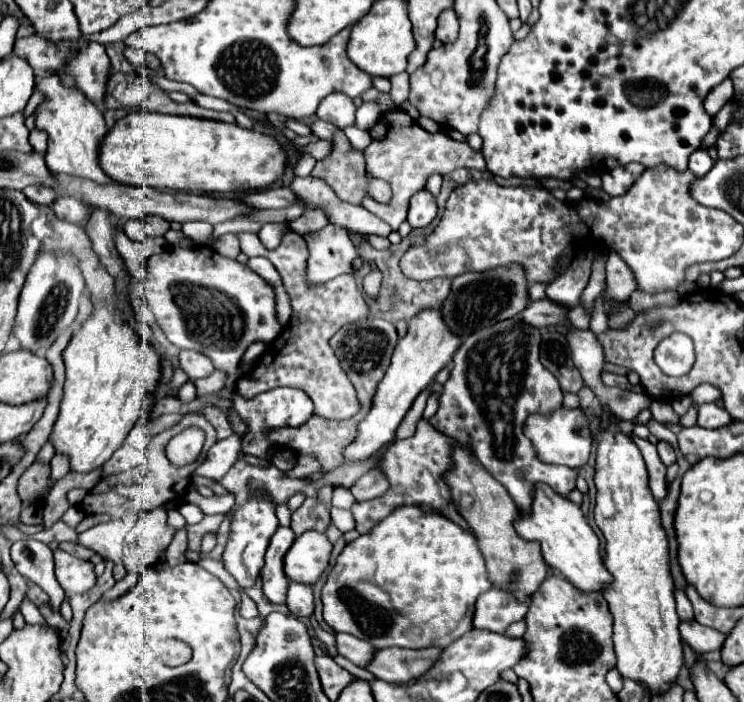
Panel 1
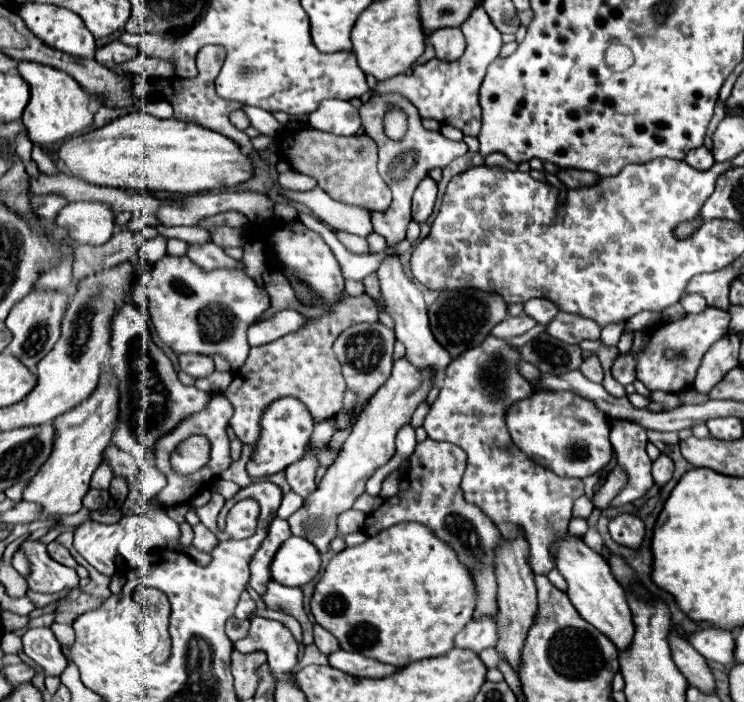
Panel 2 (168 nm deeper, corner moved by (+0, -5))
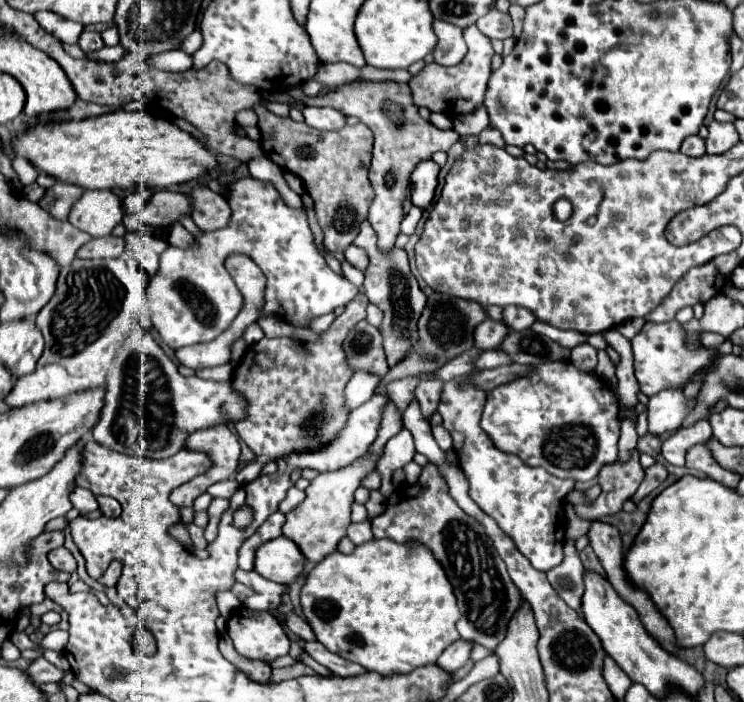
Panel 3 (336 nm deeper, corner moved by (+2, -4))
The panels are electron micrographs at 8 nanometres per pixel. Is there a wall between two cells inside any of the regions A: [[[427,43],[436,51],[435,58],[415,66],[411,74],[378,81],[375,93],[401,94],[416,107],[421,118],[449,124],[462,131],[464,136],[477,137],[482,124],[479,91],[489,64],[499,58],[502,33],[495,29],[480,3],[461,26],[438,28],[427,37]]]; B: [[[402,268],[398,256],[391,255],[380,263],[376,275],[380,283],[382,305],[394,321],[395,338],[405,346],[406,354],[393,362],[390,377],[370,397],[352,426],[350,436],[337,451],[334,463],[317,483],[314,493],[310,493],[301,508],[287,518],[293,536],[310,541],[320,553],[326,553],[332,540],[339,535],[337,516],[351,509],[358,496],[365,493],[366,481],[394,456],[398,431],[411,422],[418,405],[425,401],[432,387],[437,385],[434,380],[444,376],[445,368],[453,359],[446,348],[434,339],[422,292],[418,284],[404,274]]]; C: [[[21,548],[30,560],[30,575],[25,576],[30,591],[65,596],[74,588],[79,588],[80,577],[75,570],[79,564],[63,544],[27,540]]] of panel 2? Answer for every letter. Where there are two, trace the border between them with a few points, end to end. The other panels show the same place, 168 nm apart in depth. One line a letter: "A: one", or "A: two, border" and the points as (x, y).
A: two, border (459, 26), (464, 38), (464, 49), (461, 54), (451, 61), (435, 58)
B: two, border (405, 356), (415, 366), (420, 368), (430, 366), (438, 377)
C: two, border (47, 544), (47, 552), (54, 559), (74, 569)

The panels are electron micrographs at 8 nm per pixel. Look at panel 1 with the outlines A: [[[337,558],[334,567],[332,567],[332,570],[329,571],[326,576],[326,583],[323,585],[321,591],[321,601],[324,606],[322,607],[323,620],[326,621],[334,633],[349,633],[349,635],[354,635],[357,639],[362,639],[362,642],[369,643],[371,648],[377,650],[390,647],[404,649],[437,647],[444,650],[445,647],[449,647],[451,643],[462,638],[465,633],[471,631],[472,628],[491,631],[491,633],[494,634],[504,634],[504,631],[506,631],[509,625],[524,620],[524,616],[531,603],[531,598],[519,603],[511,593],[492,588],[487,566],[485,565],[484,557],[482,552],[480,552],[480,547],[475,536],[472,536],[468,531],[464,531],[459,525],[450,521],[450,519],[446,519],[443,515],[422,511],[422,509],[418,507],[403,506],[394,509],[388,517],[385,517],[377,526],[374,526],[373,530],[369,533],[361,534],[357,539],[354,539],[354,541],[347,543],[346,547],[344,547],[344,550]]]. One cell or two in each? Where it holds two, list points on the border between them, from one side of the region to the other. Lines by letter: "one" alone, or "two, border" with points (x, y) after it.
A: two, border (491, 588), (482, 592), (474, 601), (473, 613), (470, 616), (470, 622), (473, 627)

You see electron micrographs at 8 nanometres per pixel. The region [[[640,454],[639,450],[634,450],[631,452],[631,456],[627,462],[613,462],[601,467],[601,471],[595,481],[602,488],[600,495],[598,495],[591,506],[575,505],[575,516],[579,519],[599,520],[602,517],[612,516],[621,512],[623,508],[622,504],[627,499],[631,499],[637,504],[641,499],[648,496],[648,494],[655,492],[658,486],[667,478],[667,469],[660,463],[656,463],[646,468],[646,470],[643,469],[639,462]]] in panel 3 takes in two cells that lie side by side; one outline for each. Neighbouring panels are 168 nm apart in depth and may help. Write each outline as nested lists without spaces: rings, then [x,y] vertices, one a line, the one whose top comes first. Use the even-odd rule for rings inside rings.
[[[634,450],[627,462],[613,462],[601,467],[595,481],[602,488],[600,495],[591,506],[575,505],[575,516],[599,520],[621,512],[622,504],[632,498],[645,477],[645,469],[639,462],[640,454],[639,450]]]
[[[660,463],[646,468],[645,477],[634,492],[634,495],[632,495],[631,500],[637,504],[641,499],[648,496],[648,494],[655,492],[658,486],[667,478],[667,475],[667,469]]]

